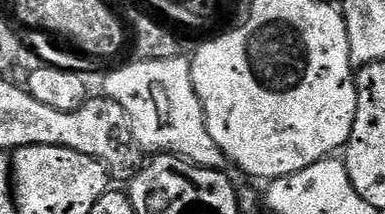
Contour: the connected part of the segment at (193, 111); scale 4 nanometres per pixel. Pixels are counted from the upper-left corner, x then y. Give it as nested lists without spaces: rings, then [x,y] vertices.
[[[179,55],[172,59],[131,61],[131,65],[122,65],[107,75],[104,93],[124,107],[132,135],[142,150],[150,155],[170,153],[200,167],[225,170],[228,165],[226,156],[208,132],[204,107],[194,90],[191,58]]]

